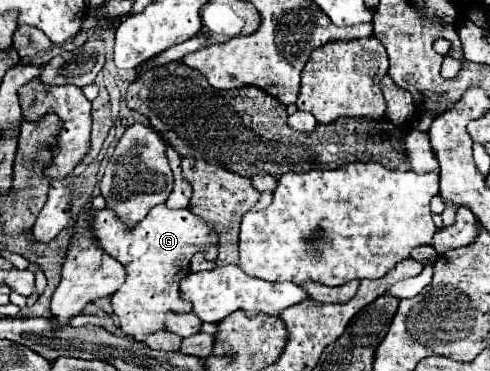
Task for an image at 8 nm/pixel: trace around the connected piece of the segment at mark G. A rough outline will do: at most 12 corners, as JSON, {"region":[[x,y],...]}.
{"region":[[154,206],[136,228],[86,218],[126,268],[112,294],[134,340],[192,312],[180,298],[190,258],[216,260],[216,234],[188,208]]}

